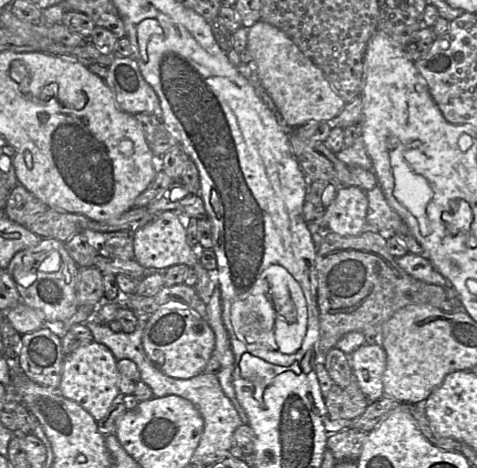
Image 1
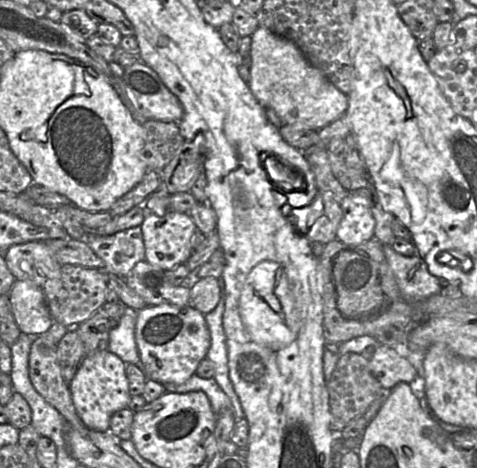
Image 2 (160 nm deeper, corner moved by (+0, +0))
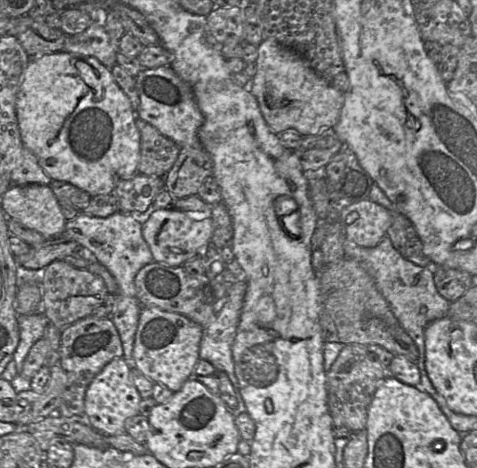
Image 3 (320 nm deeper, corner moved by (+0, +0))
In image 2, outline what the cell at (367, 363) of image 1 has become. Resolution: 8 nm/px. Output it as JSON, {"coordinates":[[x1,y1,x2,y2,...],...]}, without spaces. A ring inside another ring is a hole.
{"coordinates":[[385,345,376,348,369,365,372,374,385,390,391,390,401,382,409,384,417,377,417,371,409,360]]}

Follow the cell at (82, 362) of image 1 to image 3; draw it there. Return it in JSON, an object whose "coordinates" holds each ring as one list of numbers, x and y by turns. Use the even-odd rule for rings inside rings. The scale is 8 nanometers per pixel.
{"coordinates":[[123,357,111,360,95,376,85,394,84,416,96,431,115,436,125,433,125,422,128,418,139,414,142,398,131,378,131,364]]}

